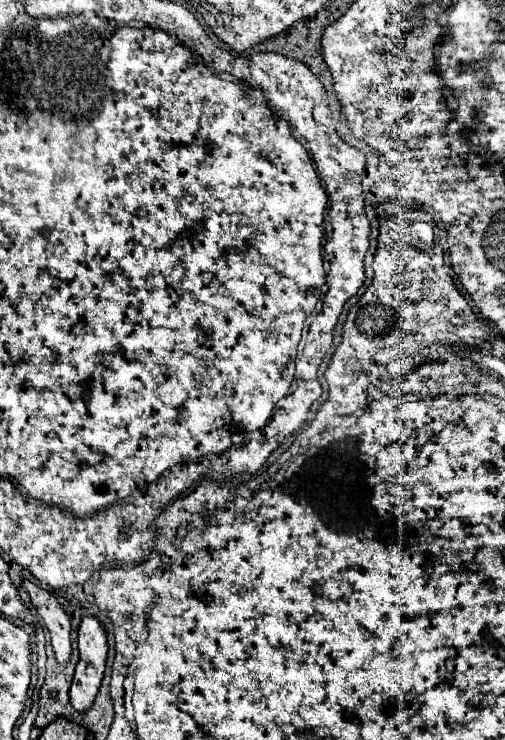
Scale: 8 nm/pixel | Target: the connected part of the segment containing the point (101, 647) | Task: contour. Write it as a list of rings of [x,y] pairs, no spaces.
[[[89,615],[83,617],[79,627],[79,663],[71,683],[71,705],[77,711],[91,707],[105,671],[107,659],[107,633],[103,623]]]

